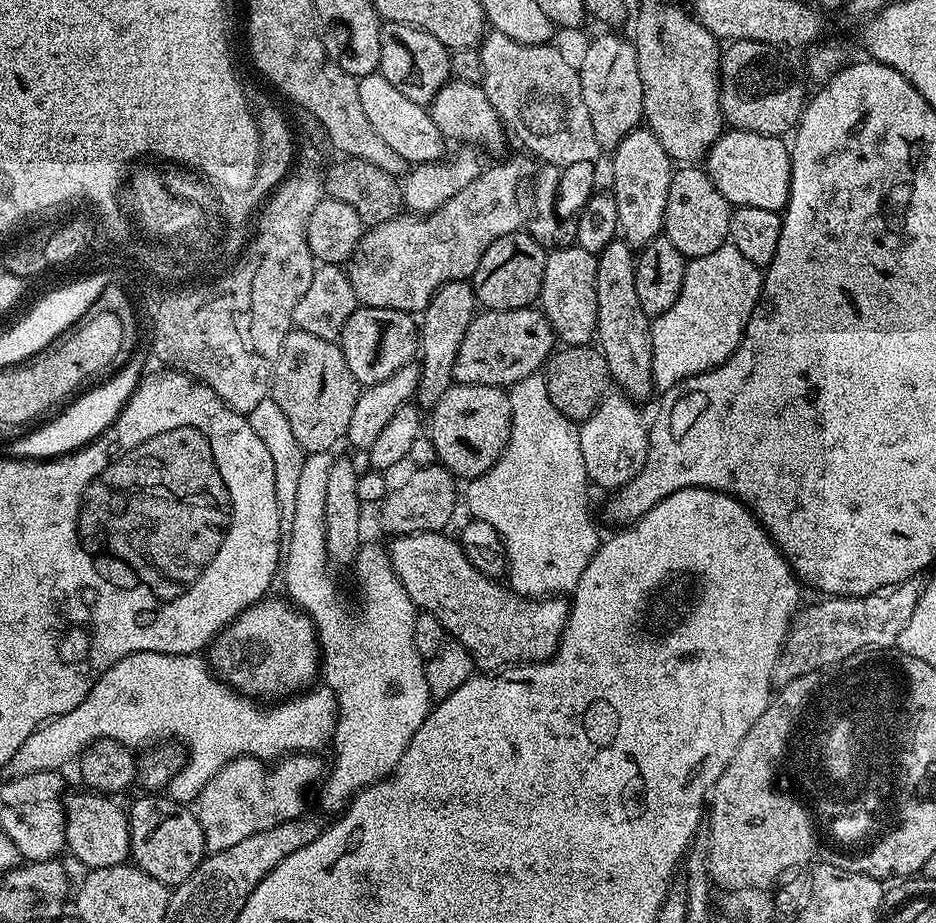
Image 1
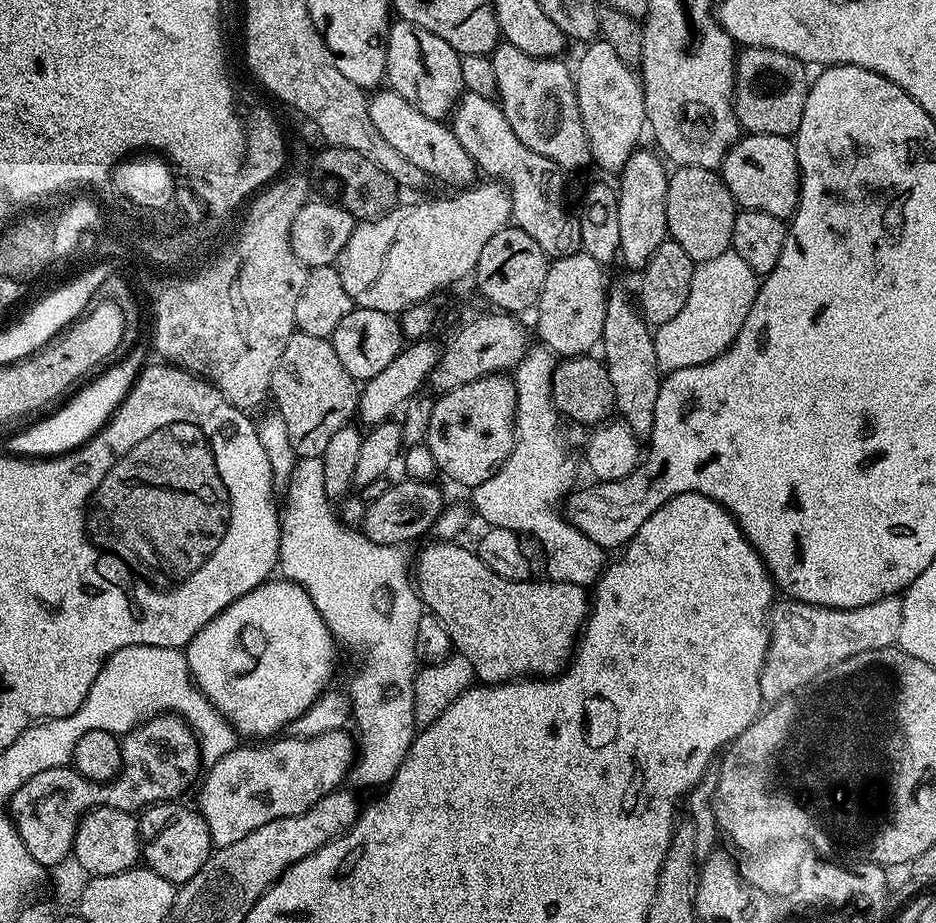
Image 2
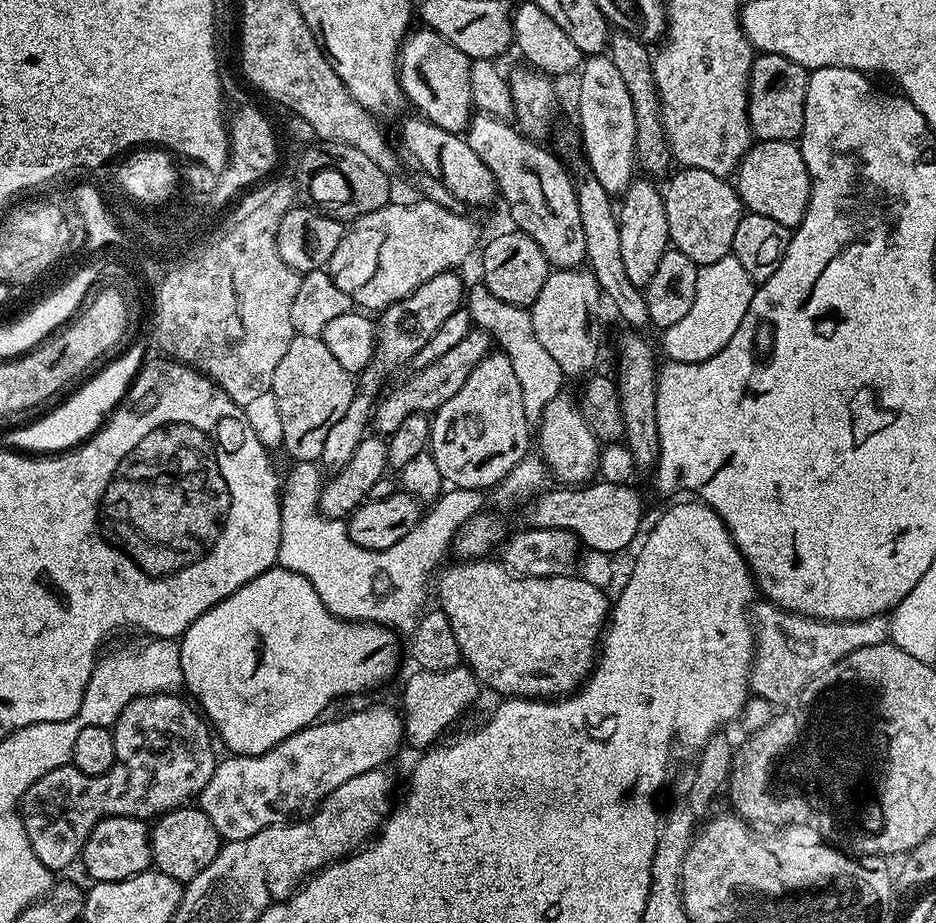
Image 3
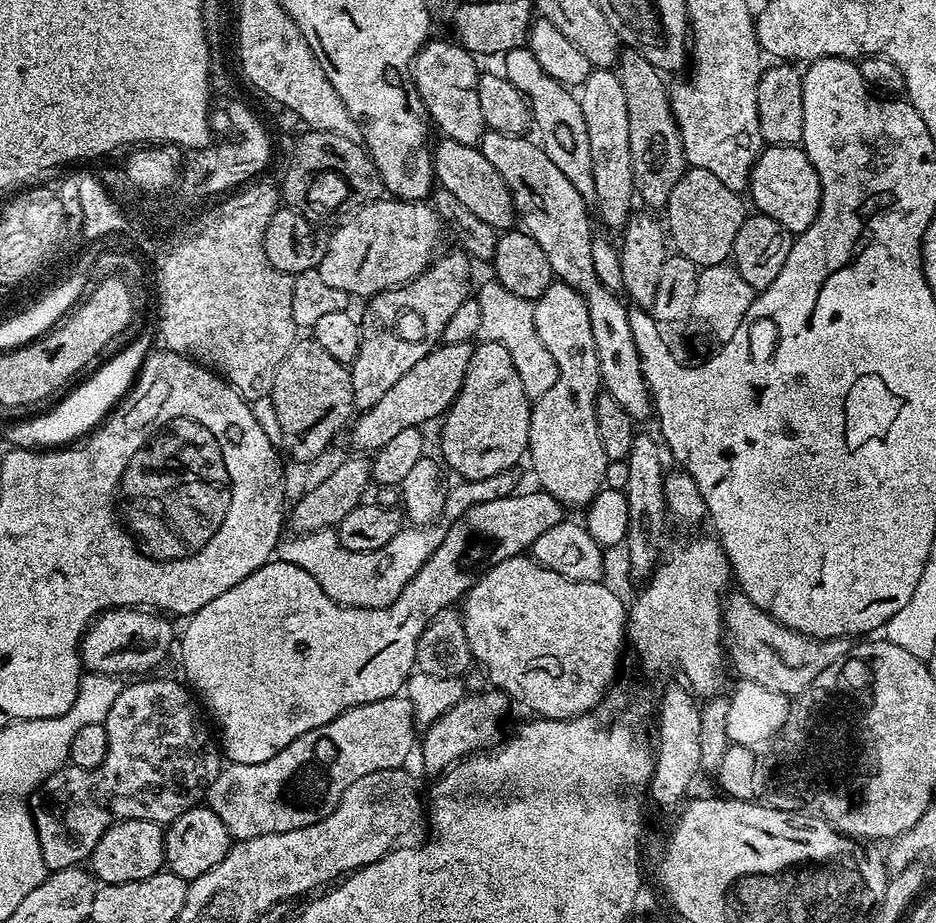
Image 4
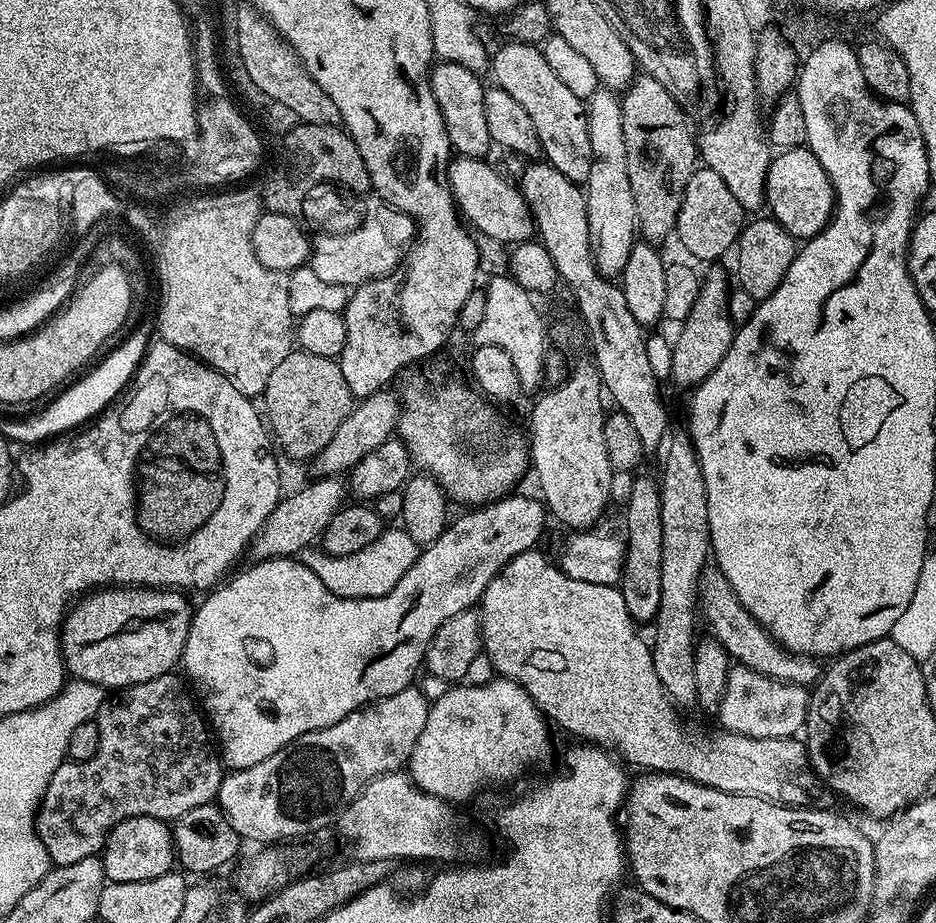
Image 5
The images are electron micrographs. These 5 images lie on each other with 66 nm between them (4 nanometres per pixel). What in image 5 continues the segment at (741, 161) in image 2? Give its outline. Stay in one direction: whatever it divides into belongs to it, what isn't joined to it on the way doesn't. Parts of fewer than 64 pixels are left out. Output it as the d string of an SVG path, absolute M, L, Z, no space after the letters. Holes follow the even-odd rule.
M806 146L785 148L777 151L768 167L766 190L764 191L766 208L771 219L777 220L787 232L803 242L817 236L832 219L836 211L836 192L832 188L822 162Z

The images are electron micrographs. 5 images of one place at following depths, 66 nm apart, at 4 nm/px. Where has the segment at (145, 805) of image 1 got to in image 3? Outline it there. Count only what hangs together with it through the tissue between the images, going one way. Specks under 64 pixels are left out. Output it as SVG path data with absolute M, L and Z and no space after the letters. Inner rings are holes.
M185 806L175 808L172 812L165 812L151 825L152 863L162 874L170 878L187 882L193 880L220 853L221 838L218 830L214 830L214 822L206 818L199 806Z

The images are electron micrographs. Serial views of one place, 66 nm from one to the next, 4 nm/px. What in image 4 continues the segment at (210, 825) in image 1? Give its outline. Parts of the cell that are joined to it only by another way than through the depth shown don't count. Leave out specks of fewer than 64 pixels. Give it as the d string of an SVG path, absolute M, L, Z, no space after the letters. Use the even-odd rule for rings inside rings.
M401 694L346 708L342 715L290 742L274 758L257 764L229 763L221 767L210 786L207 807L222 818L233 841L302 830L338 806L350 782L358 782L374 770L403 768L409 762L412 743L418 740L418 725L407 696Z

